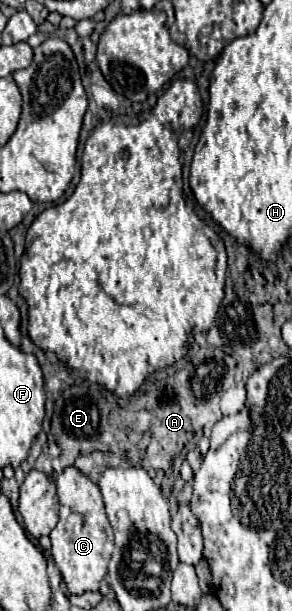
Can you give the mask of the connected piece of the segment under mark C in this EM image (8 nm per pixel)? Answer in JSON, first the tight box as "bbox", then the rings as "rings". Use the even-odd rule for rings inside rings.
{"bbox":[50,466,114,594],"rings":[[[74,466],[64,468],[56,476],[58,524],[50,532],[52,560],[58,566],[62,580],[72,594],[96,592],[108,572],[108,560],[114,550],[114,536],[106,518],[100,488]]]}

